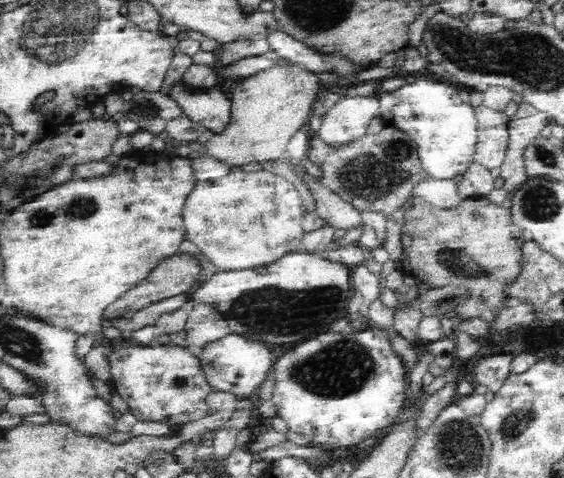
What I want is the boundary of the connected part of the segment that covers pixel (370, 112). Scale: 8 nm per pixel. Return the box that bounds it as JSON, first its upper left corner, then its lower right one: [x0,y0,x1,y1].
[316,94,379,148]

